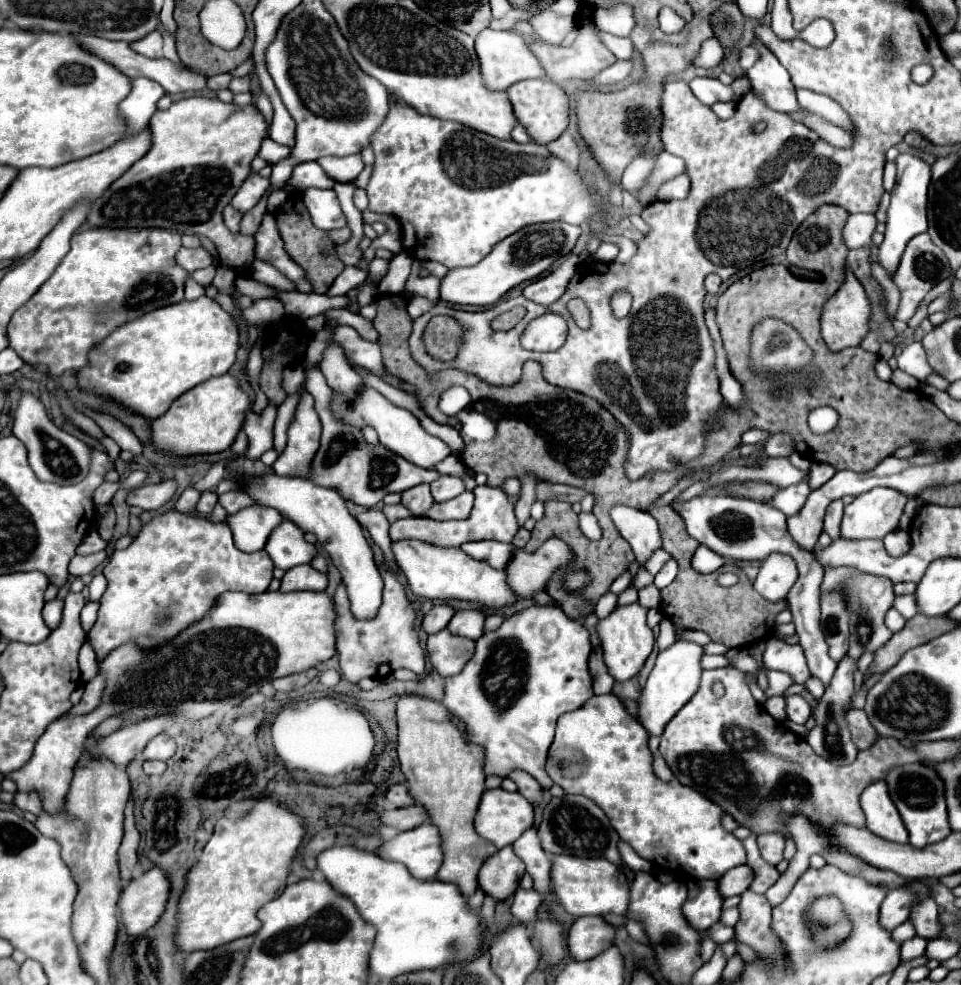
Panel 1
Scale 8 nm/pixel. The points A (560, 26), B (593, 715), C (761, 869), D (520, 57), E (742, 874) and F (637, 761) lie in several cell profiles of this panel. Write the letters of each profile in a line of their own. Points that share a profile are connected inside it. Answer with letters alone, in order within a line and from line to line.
A
B F
C
D
E

